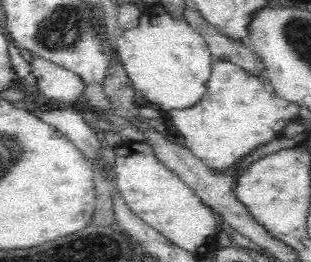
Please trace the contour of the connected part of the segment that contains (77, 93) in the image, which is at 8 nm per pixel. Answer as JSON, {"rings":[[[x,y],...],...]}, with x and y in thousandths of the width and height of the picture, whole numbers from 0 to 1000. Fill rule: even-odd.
{"rings":[[[109,218],[96,244],[129,359],[145,359],[154,374],[206,397],[238,397],[264,378],[280,321],[251,282],[138,221]]]}

